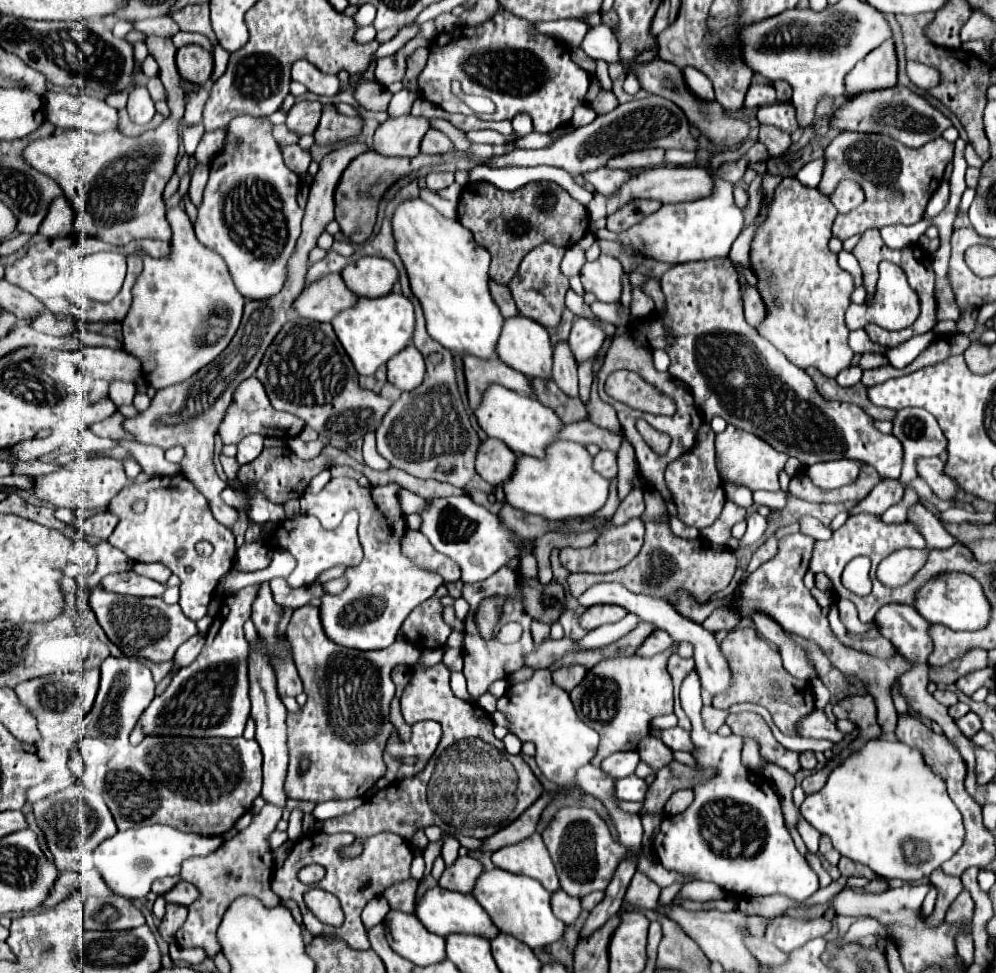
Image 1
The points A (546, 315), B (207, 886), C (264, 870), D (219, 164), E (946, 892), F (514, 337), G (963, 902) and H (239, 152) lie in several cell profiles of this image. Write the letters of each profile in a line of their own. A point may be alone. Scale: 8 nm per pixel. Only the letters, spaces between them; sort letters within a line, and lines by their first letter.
A
B C
D H
E
F
G

